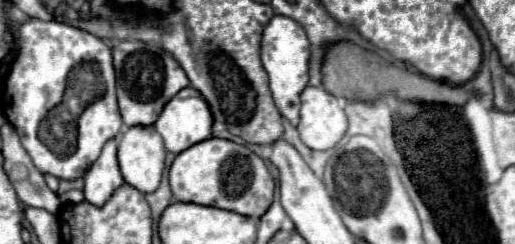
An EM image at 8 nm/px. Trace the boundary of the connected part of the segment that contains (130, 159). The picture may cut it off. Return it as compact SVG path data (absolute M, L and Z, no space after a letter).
M131 126L119 140L119 168L127 184L143 194L155 192L165 168L167 150L153 126Z

